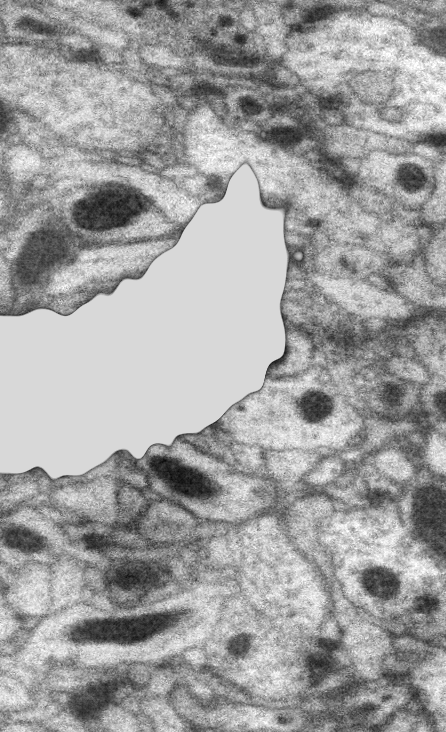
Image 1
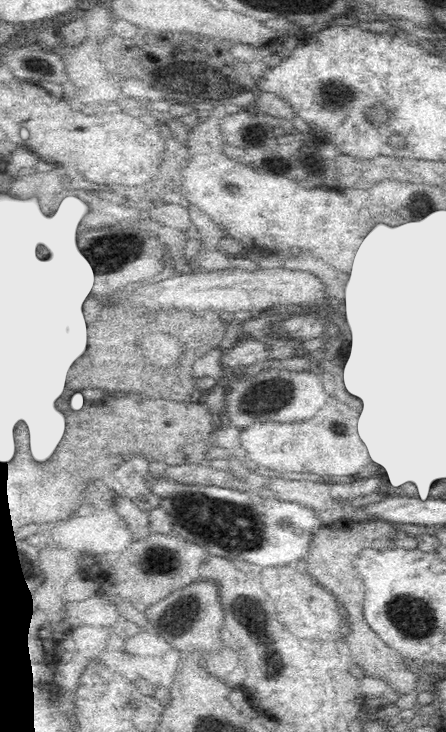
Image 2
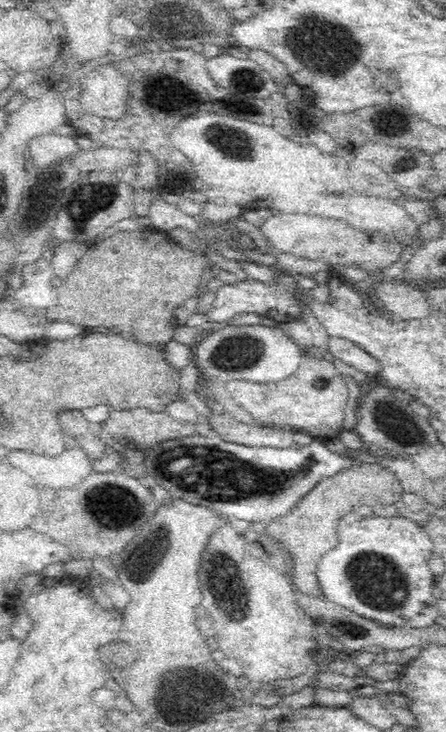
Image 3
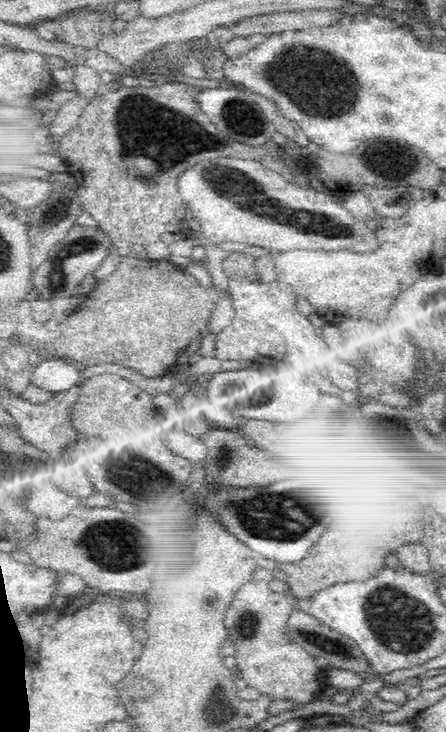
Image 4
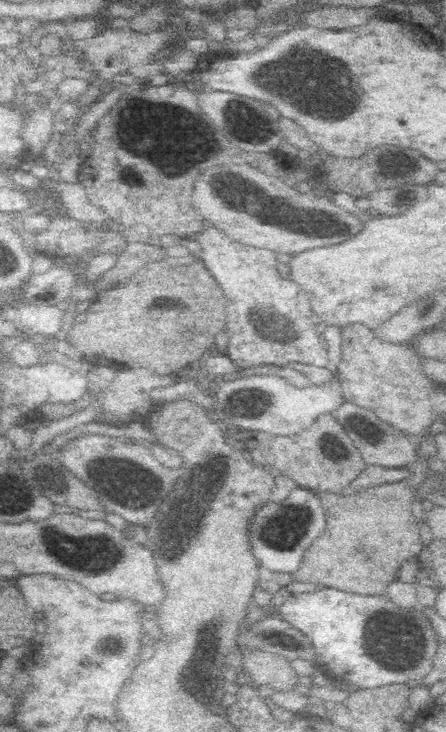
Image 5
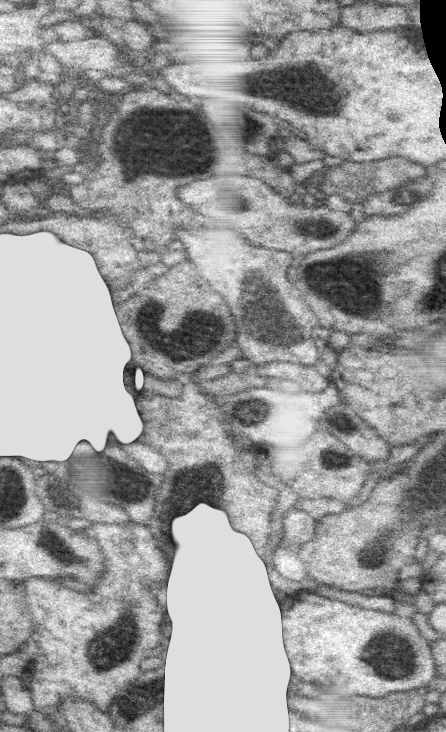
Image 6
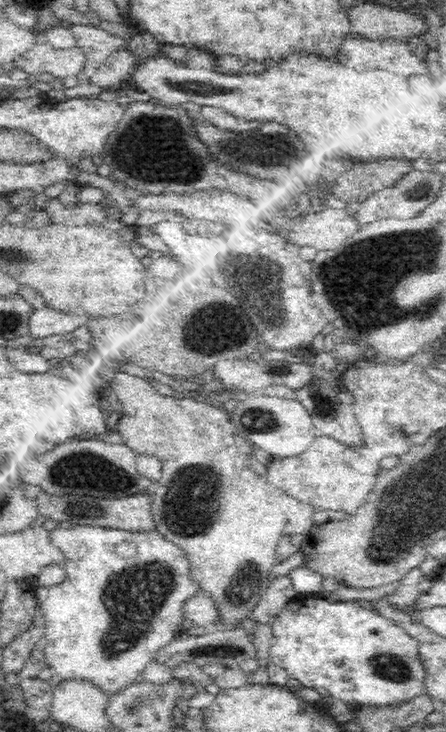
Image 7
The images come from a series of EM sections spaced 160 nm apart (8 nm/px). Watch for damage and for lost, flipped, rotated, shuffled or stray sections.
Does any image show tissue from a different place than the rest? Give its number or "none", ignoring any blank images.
none

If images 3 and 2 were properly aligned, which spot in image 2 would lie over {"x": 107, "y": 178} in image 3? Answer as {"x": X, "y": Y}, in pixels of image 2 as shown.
{"x": 122, "y": 244}

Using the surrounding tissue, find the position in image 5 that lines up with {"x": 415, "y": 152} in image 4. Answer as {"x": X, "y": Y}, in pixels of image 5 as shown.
{"x": 421, "y": 149}

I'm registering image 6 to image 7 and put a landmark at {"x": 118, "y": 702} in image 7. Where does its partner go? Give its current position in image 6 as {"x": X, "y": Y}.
{"x": 114, "y": 705}

